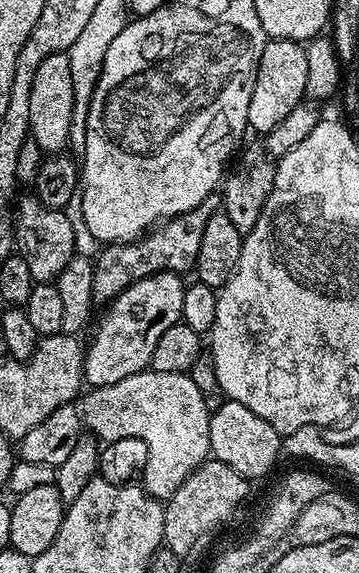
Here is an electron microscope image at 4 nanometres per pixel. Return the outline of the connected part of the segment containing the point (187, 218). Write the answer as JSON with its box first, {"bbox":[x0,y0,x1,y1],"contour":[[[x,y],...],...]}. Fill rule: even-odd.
{"bbox":[93,197,220,304],"contour":[[[209,197],[197,208],[159,223],[157,228],[148,230],[142,238],[136,238],[133,242],[104,245],[94,259],[93,300],[95,303],[110,304],[120,292],[137,280],[148,278],[151,274],[160,274],[162,270],[170,270],[171,273],[180,276],[186,275],[186,270],[187,273],[194,271],[197,248],[201,248],[201,232],[205,232],[205,224],[209,216],[216,213],[220,206],[218,197]]]}

